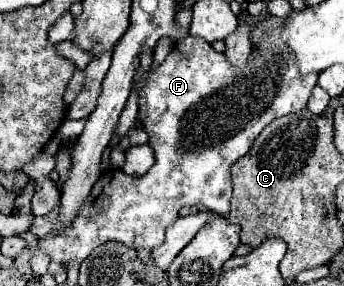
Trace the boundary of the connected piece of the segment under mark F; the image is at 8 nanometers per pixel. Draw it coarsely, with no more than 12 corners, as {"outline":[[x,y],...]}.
{"outline":[[188,34],[136,70],[148,174],[105,171],[38,238],[68,268],[154,250],[182,206],[226,216],[232,164],[318,74]]}

